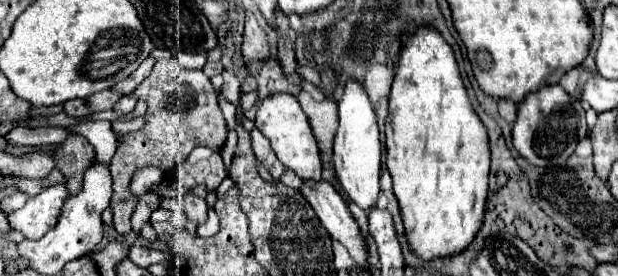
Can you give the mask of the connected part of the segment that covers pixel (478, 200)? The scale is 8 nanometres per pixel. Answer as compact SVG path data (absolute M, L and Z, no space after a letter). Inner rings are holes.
M419 27L403 41L389 95L385 137L387 169L393 177L393 193L399 199L411 249L423 259L445 257L463 251L483 223L485 201L489 193L489 137L485 125L473 111L455 61L455 53L435 27Z

